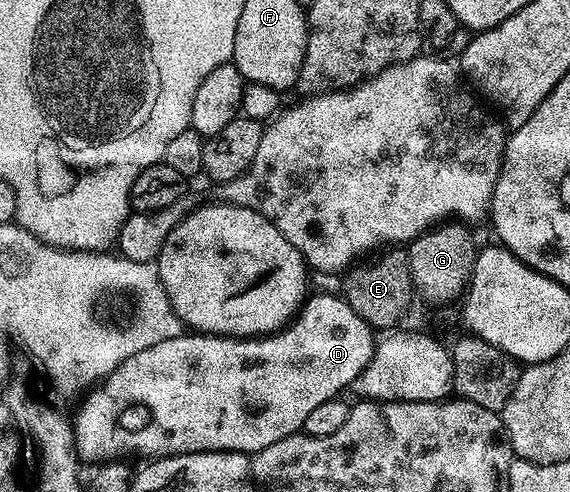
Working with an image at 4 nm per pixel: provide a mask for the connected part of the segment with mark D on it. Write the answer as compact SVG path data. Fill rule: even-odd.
M315 295L304 302L301 310L286 327L270 334L258 337L232 337L229 335L204 335L202 333L184 333L176 339L163 341L141 353L126 359L113 373L102 380L94 389L86 392L87 400L83 403L81 415L74 418L75 449L80 460L92 459L95 465L118 460L120 457L131 457L134 451L151 455L147 457L166 457L169 455L192 455L202 451L241 451L254 453L265 449L265 445L273 445L273 441L281 441L285 437L302 432L305 417L330 399L338 399L343 390L350 388L359 375L369 365L373 350L373 329L357 315L348 305L347 300L335 295Z

